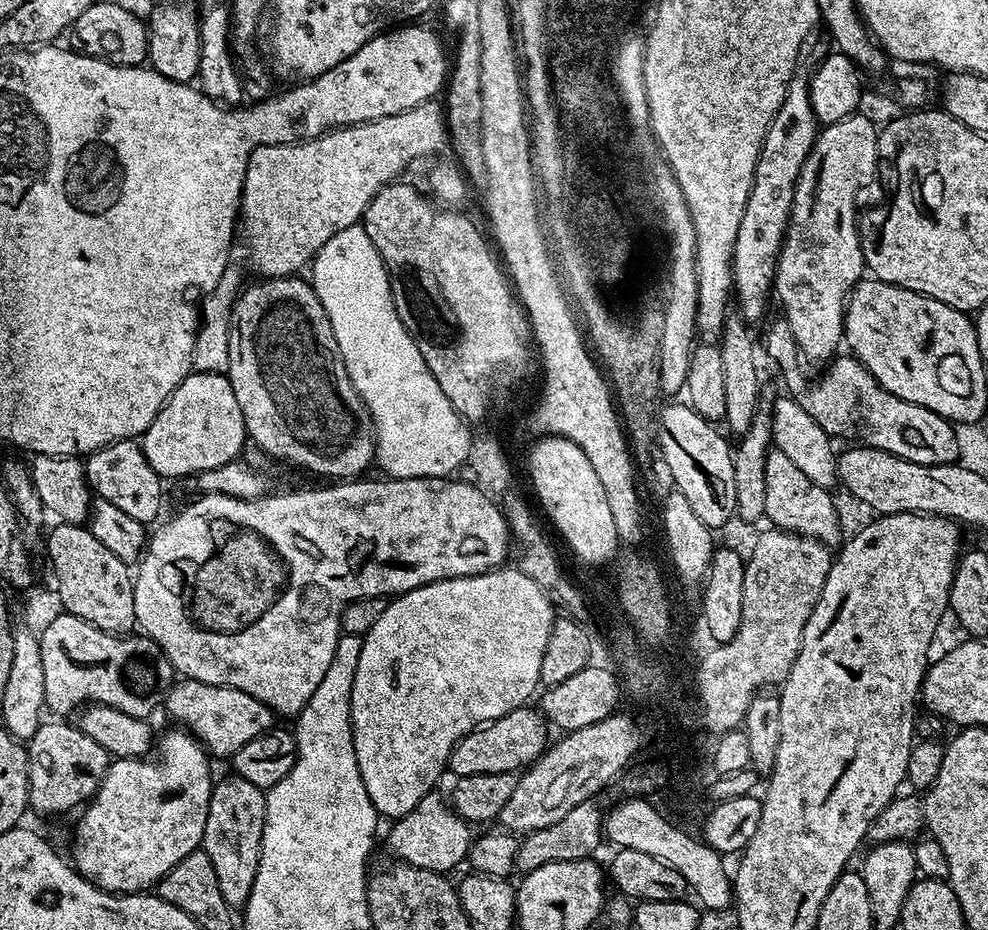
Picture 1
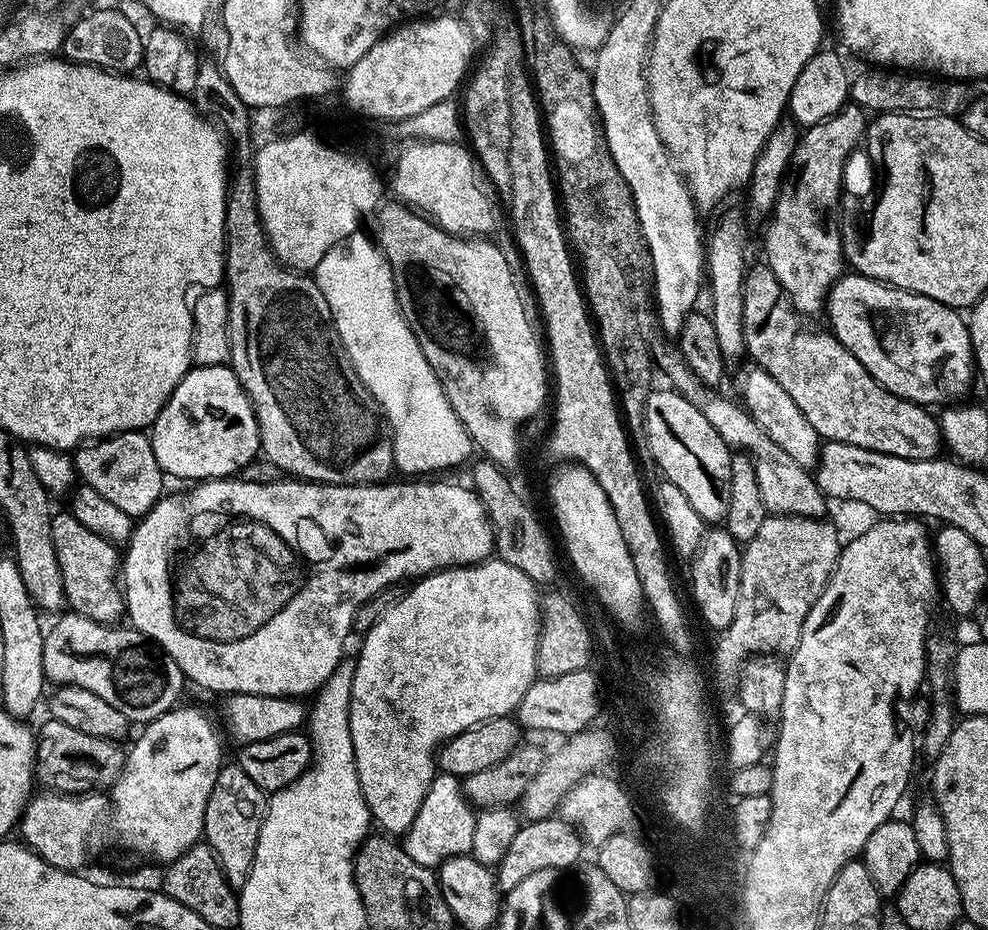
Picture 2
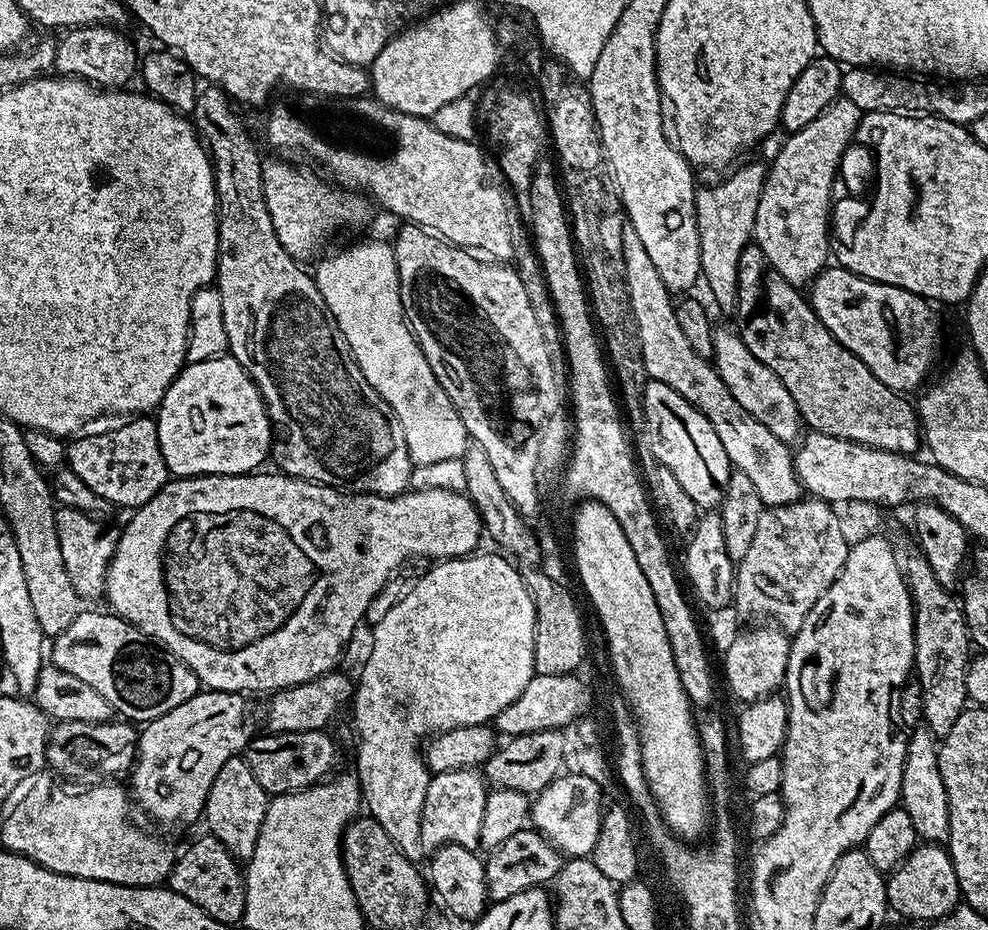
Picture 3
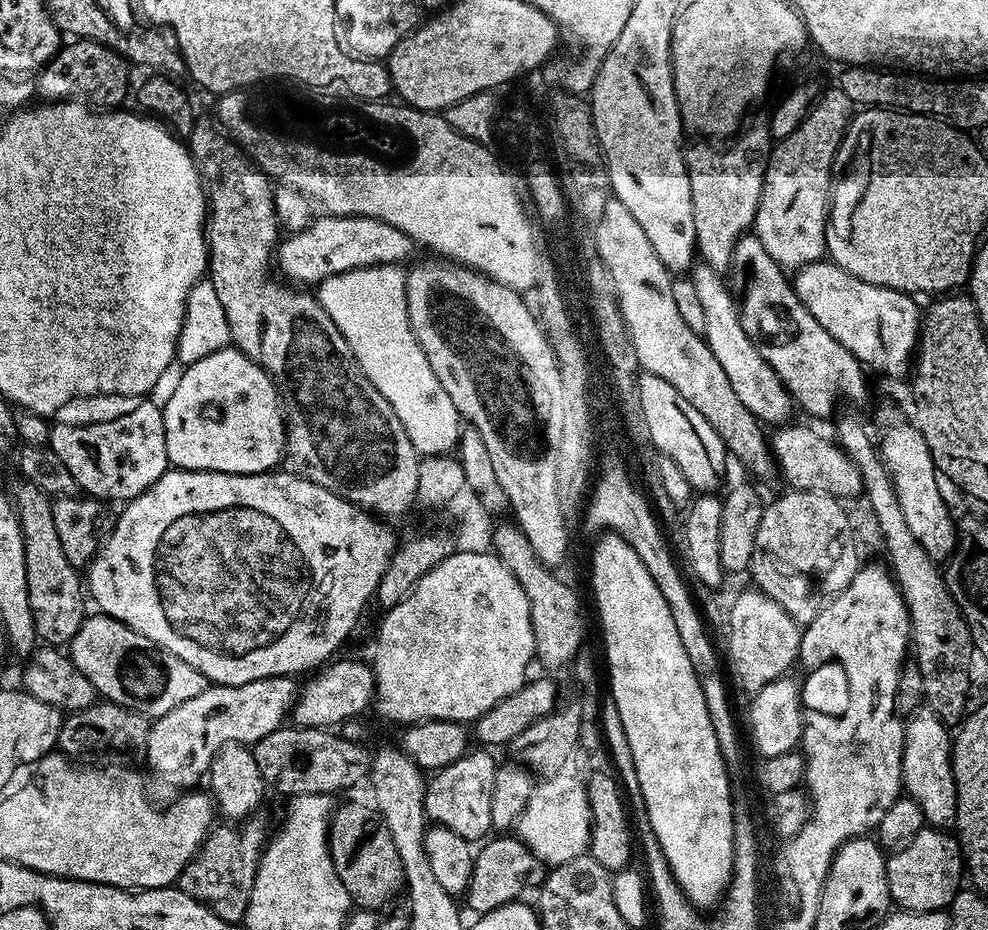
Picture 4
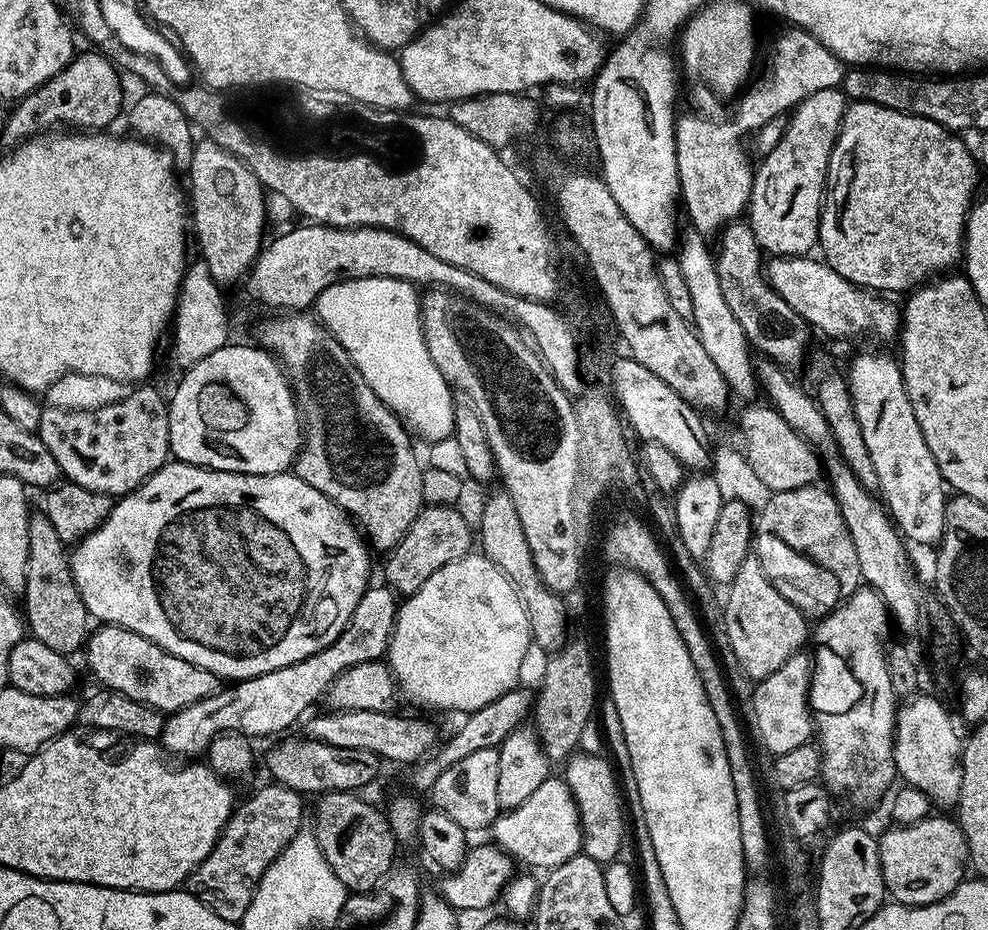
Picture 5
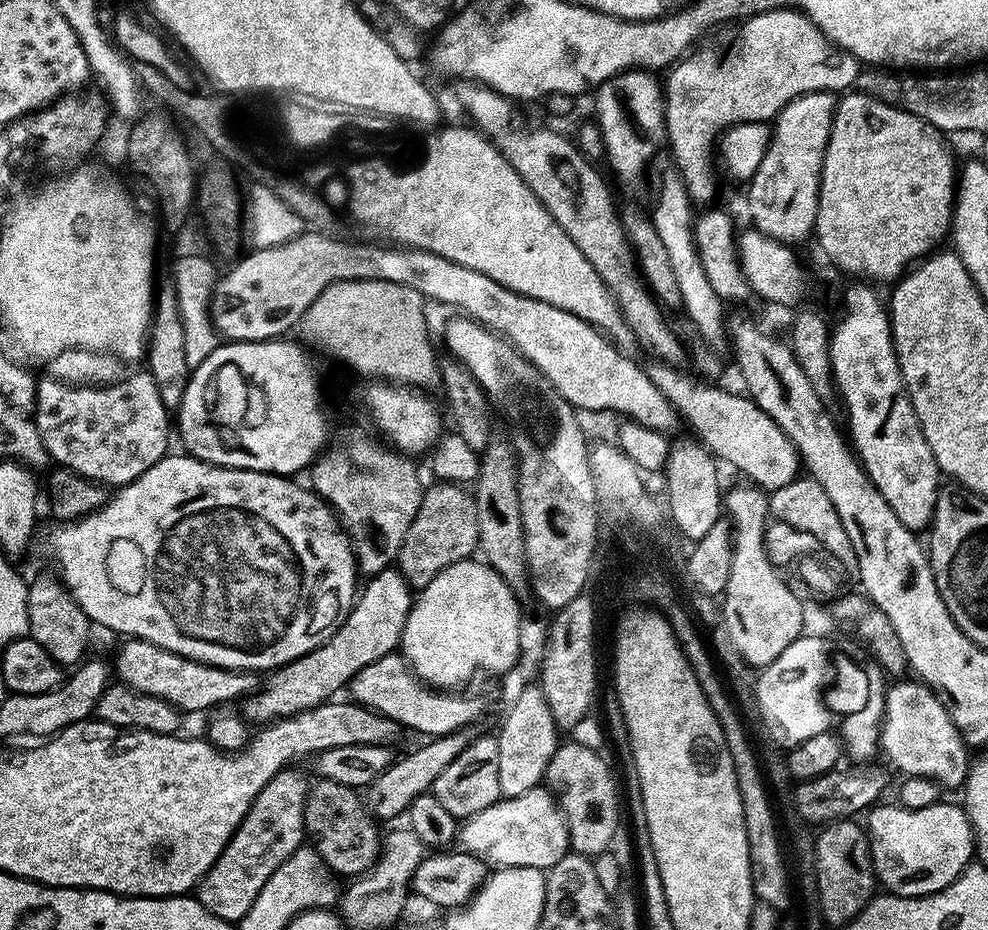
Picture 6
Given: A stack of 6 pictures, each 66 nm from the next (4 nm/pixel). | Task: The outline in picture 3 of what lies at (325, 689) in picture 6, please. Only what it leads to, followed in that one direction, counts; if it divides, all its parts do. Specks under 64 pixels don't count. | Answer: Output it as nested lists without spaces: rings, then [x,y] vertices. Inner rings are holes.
[[[201,690],[194,698],[182,702],[182,706],[174,706],[166,714],[147,721],[138,736],[136,762],[130,769],[132,784],[130,796],[136,800],[156,820],[165,820],[172,824],[181,820],[184,824],[199,821],[204,815],[204,803],[210,794],[210,786],[214,782],[218,770],[222,770],[222,762],[241,755],[244,747],[254,735],[254,729],[248,725],[248,704],[238,692],[213,692]]]

